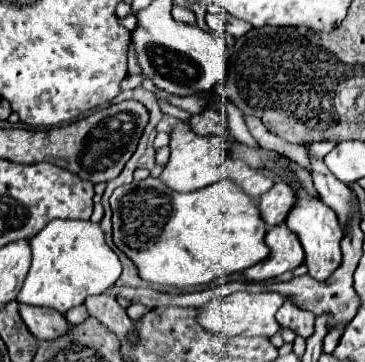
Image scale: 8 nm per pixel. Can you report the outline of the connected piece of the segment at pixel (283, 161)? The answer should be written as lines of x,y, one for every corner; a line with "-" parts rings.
276,154
274,160
268,160
266,162
266,168
276,174
278,178
282,178
286,184
290,184
290,188
296,192
296,202
286,218
286,226
300,238
302,242
302,248
306,252
306,266
308,266
308,274
316,280
326,280
338,266
340,266
340,260
342,260
342,254
340,254
340,240
342,240
342,230
338,226
338,218
336,218
336,212
332,208
328,208
324,204
324,200
320,200
318,196
312,196
298,180
296,180
296,172
290,168
292,160
282,156
282,154

